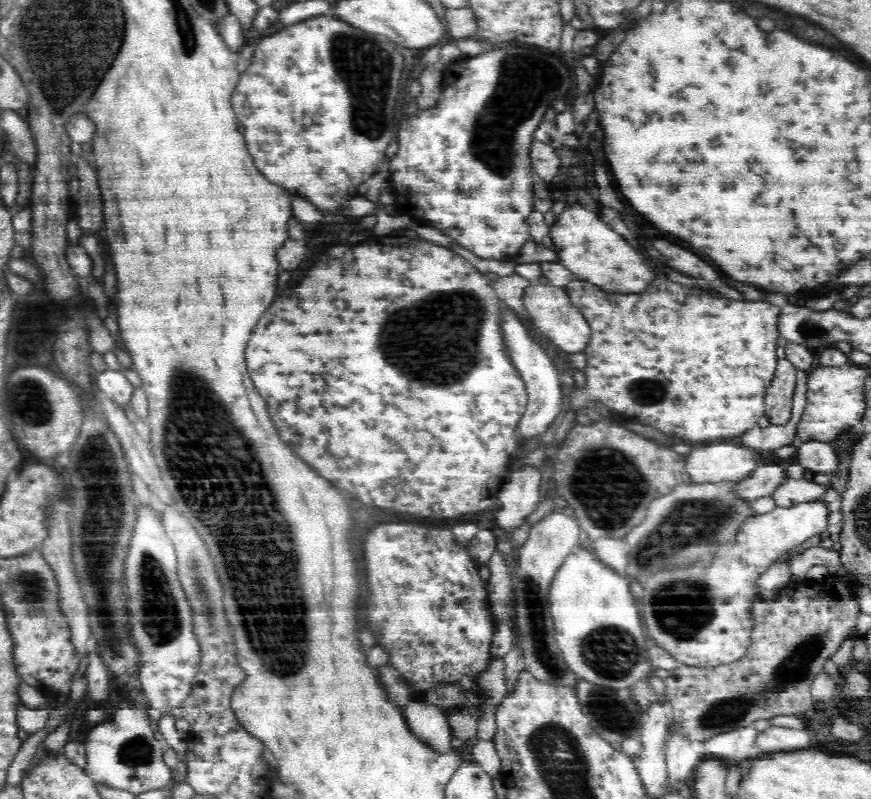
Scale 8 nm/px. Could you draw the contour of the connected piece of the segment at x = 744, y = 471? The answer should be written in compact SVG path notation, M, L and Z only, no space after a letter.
M710 442L687 454L685 469L696 484L737 483L746 480L758 468L754 448L742 444Z

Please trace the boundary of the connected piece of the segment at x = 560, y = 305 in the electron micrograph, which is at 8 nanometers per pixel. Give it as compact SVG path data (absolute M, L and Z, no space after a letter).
M537 282L532 283L525 289L522 301L524 302L524 307L531 315L533 325L545 337L548 337L554 346L564 350L564 352L568 352L568 354L583 353L587 349L592 334L590 326L587 324L580 309L576 309L572 305L562 287L554 287L550 284L543 286Z

